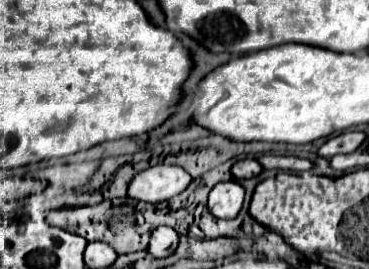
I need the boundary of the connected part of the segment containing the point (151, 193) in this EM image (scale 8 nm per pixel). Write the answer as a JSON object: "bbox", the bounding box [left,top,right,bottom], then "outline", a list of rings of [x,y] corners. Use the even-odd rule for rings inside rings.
{"bbox":[128,165,192,203],"outline":[[[154,165],[150,169],[140,171],[128,185],[128,197],[146,201],[146,203],[162,203],[176,195],[180,195],[192,177],[188,171],[176,165]]]}

